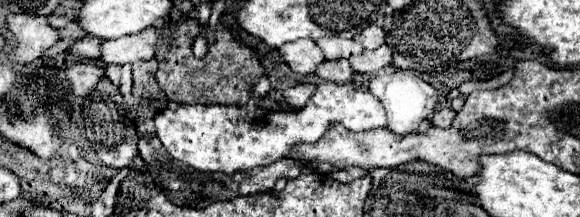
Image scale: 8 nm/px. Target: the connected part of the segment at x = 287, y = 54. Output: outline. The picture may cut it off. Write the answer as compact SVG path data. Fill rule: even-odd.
M296 40L290 44L282 44L278 48L282 62L290 66L296 74L312 74L320 62L324 62L324 56L320 56L320 48L316 48L314 40Z

